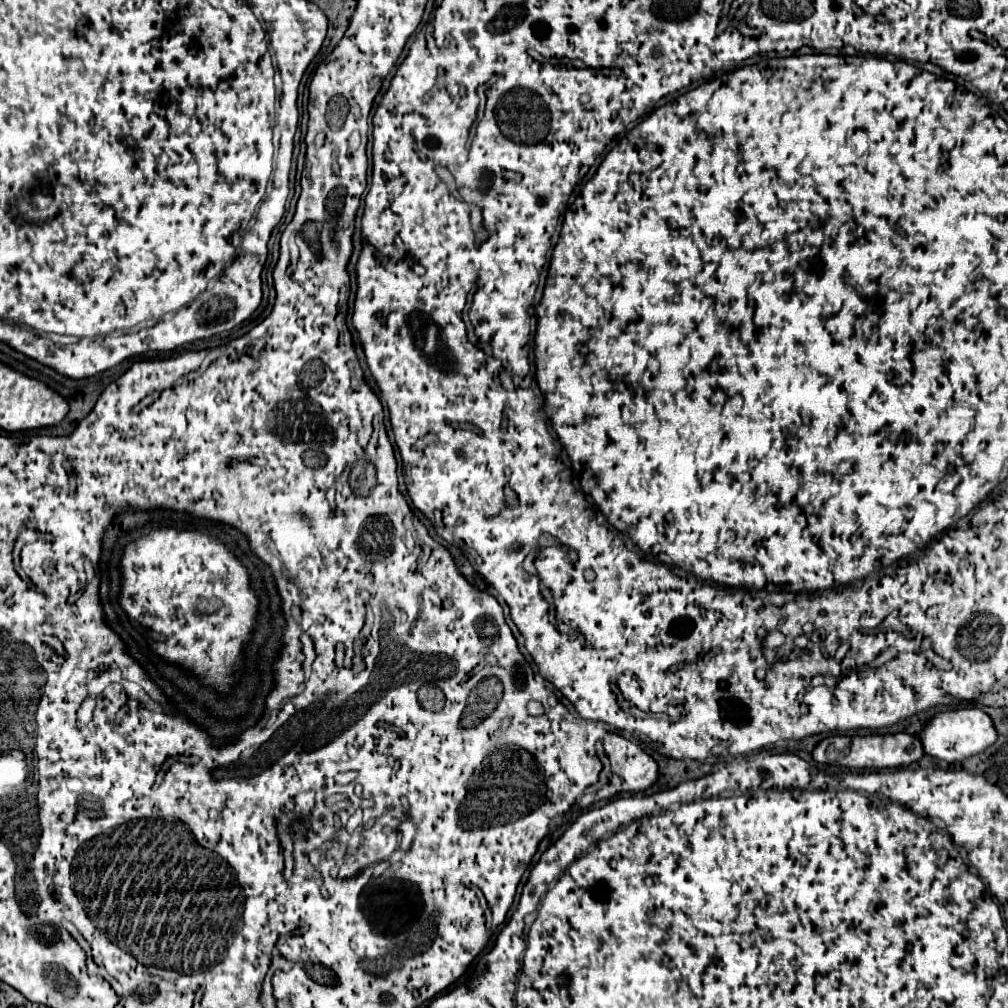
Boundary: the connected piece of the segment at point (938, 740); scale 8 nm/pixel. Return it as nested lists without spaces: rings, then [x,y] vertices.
[[[960,708],[954,712],[936,714],[928,722],[928,726],[922,730],[920,738],[922,738],[922,746],[926,754],[954,764],[988,750],[988,746],[996,742],[998,734],[996,734],[996,728],[992,726],[992,718],[986,712],[982,712],[980,708]]]

